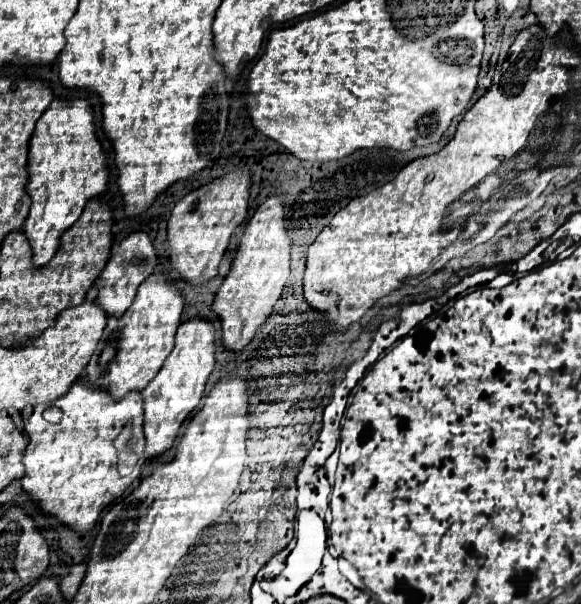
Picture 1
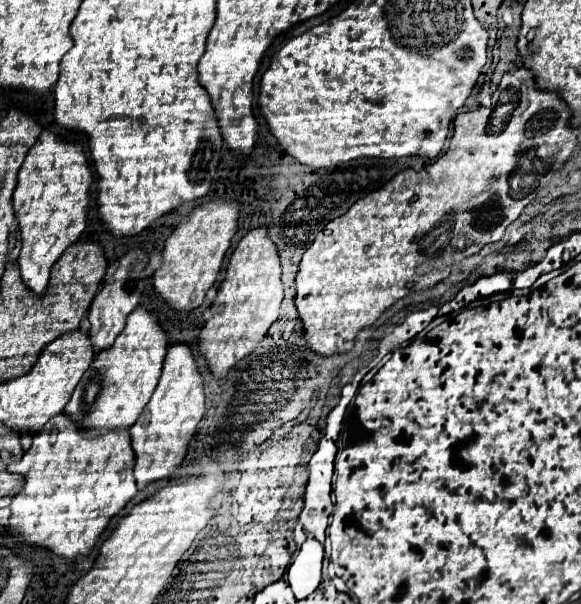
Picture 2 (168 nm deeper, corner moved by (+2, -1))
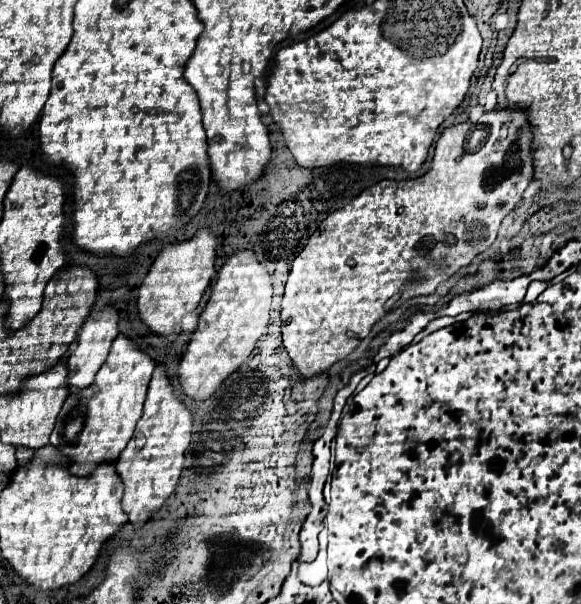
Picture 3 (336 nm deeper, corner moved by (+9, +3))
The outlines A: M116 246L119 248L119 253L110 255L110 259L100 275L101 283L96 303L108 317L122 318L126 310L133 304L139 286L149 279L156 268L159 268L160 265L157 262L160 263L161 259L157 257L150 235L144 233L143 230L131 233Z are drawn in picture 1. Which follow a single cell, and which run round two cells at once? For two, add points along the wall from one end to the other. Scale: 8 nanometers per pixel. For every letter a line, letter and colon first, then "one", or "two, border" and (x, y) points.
A: one

